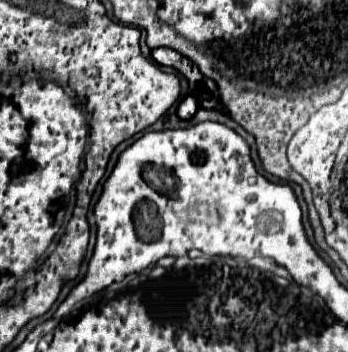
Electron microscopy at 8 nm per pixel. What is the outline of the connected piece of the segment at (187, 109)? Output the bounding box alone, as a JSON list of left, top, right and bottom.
[177,96,197,120]

